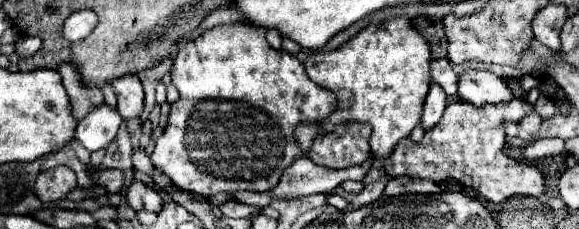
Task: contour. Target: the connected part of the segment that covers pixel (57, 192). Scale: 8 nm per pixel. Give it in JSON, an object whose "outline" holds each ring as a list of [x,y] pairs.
{"outline":[[[56,166],[52,170],[40,172],[36,186],[34,186],[36,196],[44,204],[58,202],[58,200],[66,198],[66,194],[74,188],[76,188],[76,174],[68,166]]]}

